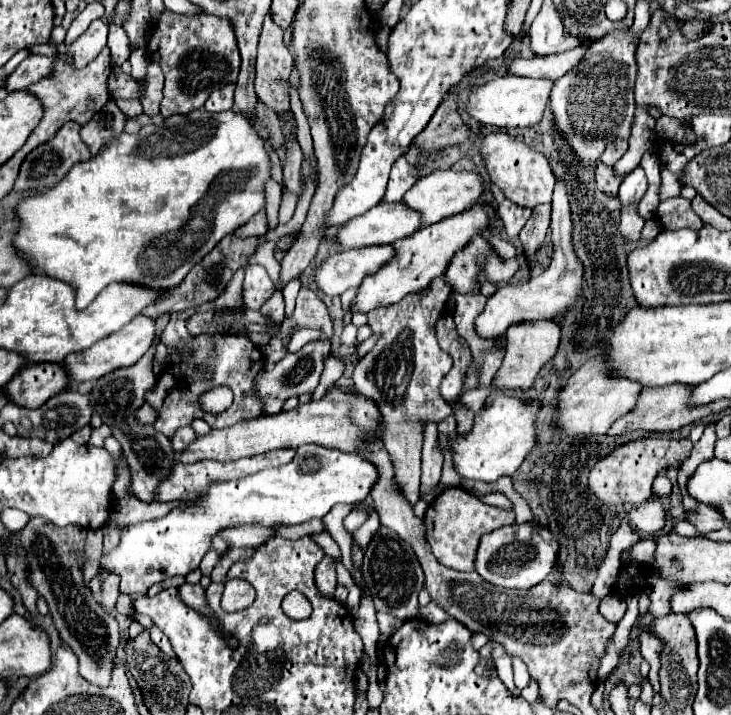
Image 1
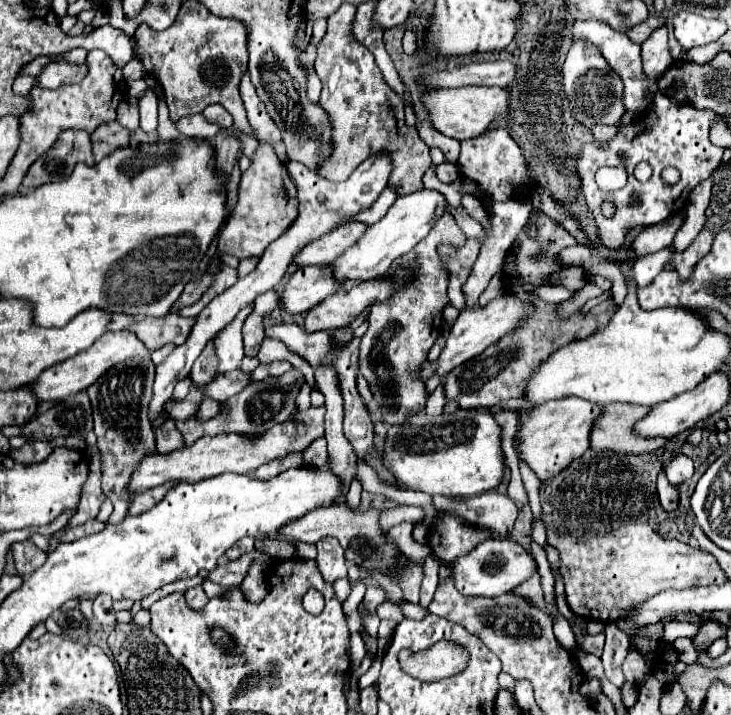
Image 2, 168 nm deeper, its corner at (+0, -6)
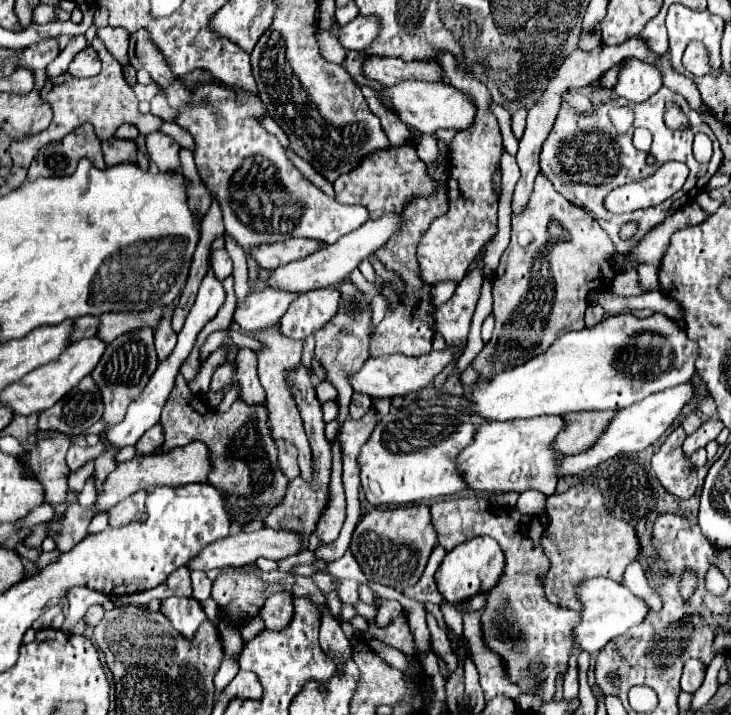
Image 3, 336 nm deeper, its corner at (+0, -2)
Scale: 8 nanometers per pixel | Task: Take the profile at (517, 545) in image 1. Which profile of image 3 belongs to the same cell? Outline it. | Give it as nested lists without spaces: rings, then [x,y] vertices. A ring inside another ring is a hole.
[[[477,537],[471,541],[465,541],[457,545],[453,551],[449,551],[435,575],[437,587],[441,595],[451,603],[461,603],[471,599],[477,593],[487,593],[493,587],[497,587],[499,577],[505,569],[505,553],[503,549],[489,537]]]

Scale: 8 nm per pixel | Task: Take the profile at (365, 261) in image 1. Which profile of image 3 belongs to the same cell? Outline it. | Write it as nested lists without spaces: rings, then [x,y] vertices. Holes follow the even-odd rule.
[[[267,287],[263,291],[247,295],[247,299],[241,305],[237,305],[233,319],[243,331],[261,331],[265,327],[273,327],[281,321],[289,305],[299,295],[301,293]]]

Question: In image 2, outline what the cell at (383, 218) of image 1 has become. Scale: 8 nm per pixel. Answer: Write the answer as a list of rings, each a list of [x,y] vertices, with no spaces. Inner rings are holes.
[[[349,223],[345,227],[333,229],[331,233],[315,239],[313,243],[307,243],[293,257],[293,263],[299,267],[307,267],[307,265],[323,267],[323,265],[331,263],[337,255],[341,255],[345,251],[345,247],[351,247],[365,233],[365,229],[367,227],[361,223]]]

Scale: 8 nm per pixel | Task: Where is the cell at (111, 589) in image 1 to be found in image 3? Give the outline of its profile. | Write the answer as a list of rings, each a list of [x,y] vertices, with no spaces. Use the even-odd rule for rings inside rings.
[[[93,605],[87,613],[85,613],[85,621],[87,621],[87,625],[99,625],[101,623],[101,619],[103,619],[103,613],[105,613],[105,609],[103,609],[103,605]]]

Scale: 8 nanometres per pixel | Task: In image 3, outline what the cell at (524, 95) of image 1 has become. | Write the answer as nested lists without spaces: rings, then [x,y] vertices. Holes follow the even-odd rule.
[[[425,81],[399,83],[397,87],[385,87],[383,95],[385,103],[395,109],[395,113],[403,123],[417,127],[425,135],[433,135],[437,129],[465,131],[473,125],[477,113],[477,105],[471,99],[471,95],[445,83],[425,83]]]

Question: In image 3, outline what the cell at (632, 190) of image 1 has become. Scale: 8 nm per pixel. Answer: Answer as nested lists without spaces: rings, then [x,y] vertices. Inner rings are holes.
[[[631,313],[609,315],[605,321],[585,327],[583,331],[569,331],[561,335],[547,351],[529,359],[525,365],[503,371],[487,383],[481,383],[475,391],[465,393],[473,403],[469,409],[471,415],[481,415],[485,419],[507,421],[507,419],[525,419],[537,415],[567,415],[573,411],[591,411],[591,409],[623,409],[651,393],[687,383],[695,373],[695,361],[699,357],[693,339],[681,329],[673,319],[663,313],[653,313],[647,319],[633,317]]]

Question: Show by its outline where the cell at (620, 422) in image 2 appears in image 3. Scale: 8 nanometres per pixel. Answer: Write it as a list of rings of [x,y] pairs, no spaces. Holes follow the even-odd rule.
[[[579,411],[573,415],[565,415],[567,427],[555,439],[557,451],[565,455],[579,455],[589,451],[605,433],[615,413],[617,411]]]

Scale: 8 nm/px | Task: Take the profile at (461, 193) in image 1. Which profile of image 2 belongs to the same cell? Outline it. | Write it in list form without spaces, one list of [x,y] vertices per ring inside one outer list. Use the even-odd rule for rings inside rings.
[[[423,189],[405,197],[399,197],[393,207],[389,207],[387,215],[369,225],[365,235],[361,235],[361,239],[357,243],[353,243],[353,247],[347,247],[343,251],[343,255],[339,255],[333,263],[327,265],[327,269],[333,273],[333,277],[337,281],[365,281],[365,279],[375,279],[379,275],[383,275],[389,265],[409,253],[421,239],[425,239],[425,235],[429,233],[429,229],[433,227],[433,223],[441,217],[445,207],[445,197],[439,191],[431,191],[431,189]]]

